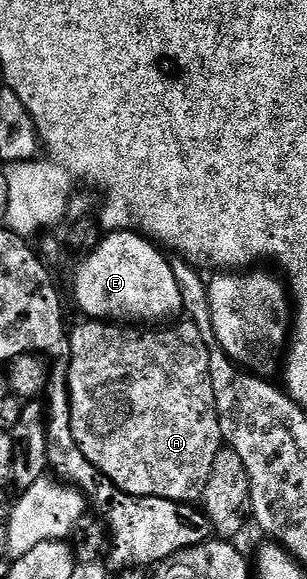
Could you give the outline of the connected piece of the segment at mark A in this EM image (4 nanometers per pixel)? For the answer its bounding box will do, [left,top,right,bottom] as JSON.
[68,319,223,502]

